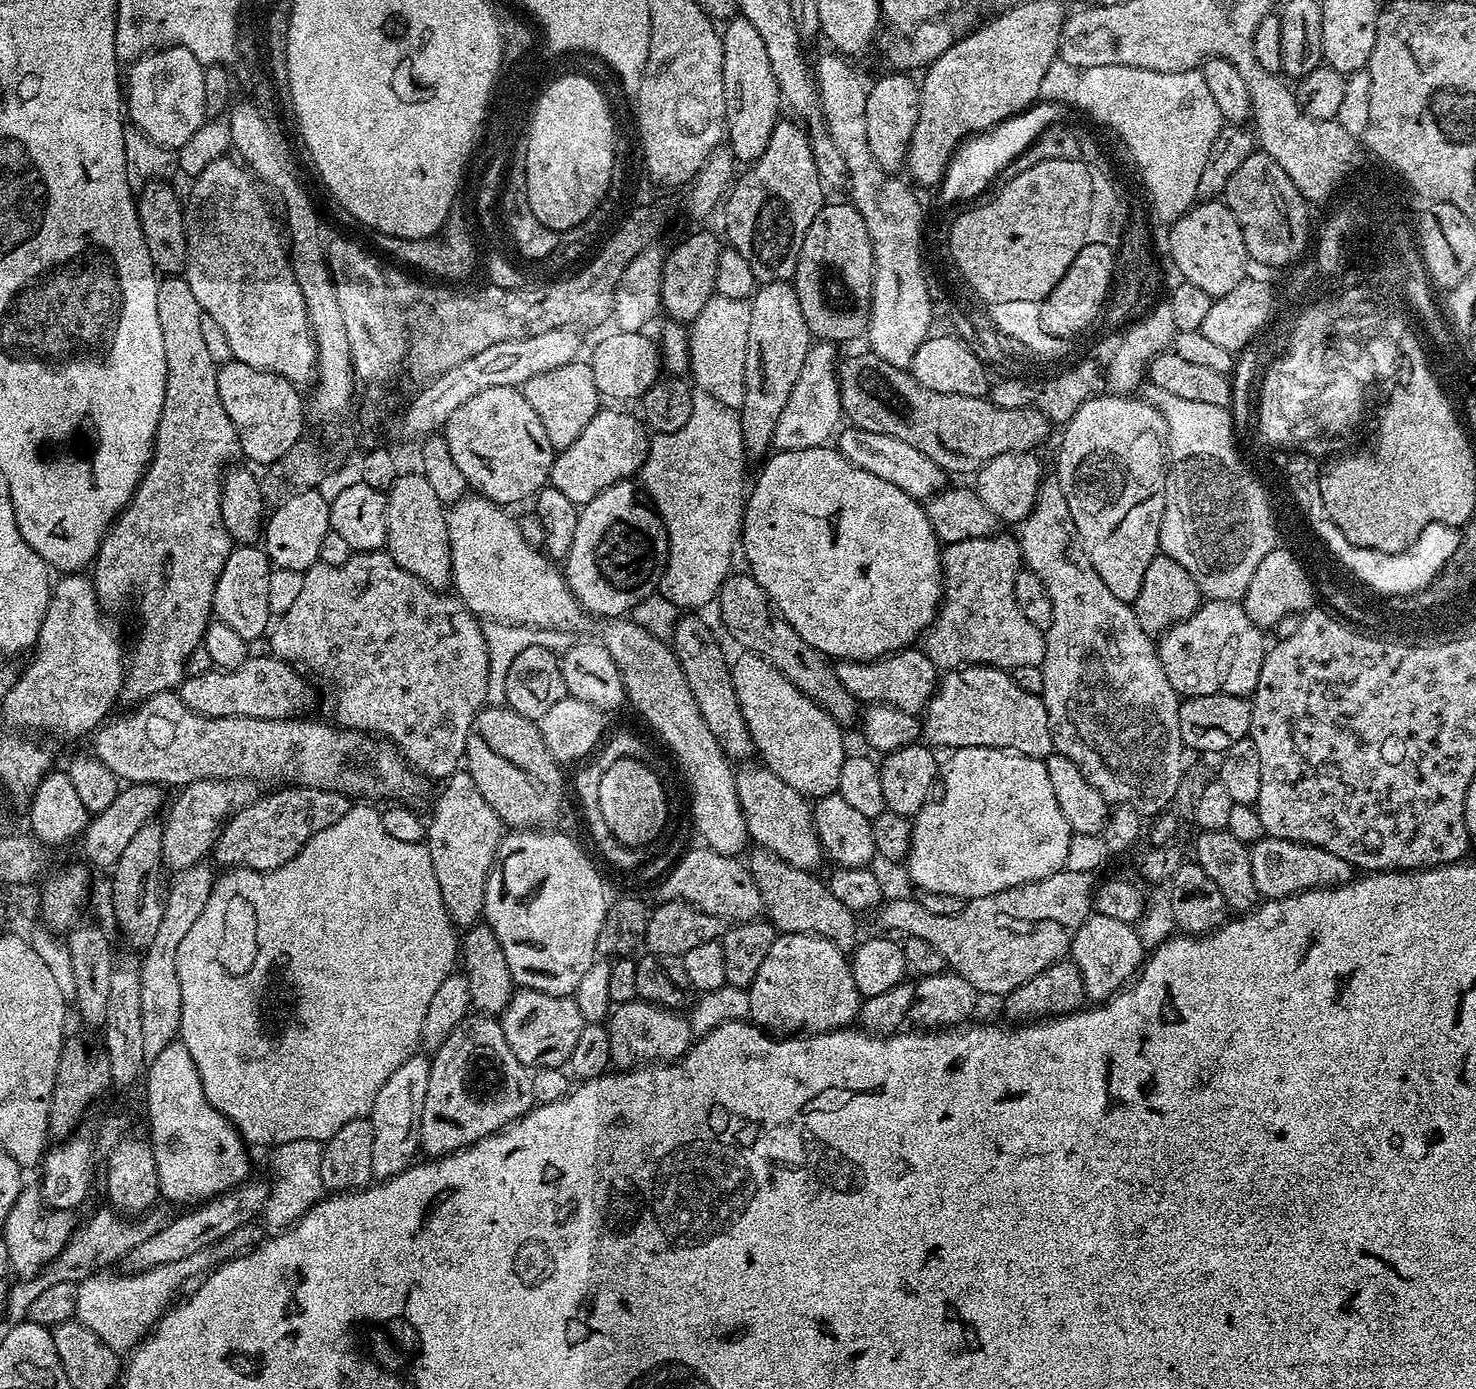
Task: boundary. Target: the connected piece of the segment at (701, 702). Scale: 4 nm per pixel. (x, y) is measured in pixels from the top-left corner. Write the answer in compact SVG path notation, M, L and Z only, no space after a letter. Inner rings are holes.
M684 614L677 619L676 628L670 637L670 647L676 653L678 662L684 671L686 686L702 710L702 719L710 729L710 734L718 738L725 756L733 762L748 762L753 759L756 747L750 738L750 726L742 718L742 706L734 690L729 657L724 657L724 648L712 637L712 628L700 614Z

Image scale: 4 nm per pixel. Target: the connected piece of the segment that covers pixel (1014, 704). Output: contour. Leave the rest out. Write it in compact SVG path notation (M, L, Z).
M966 664L962 668L948 670L939 677L936 693L928 700L928 707L922 713L922 736L929 745L937 746L941 744L947 750L955 750L958 748L1007 748L1010 752L1019 752L1022 756L1038 756L1047 758L1052 755L1054 749L1052 746L1052 731L1050 730L1050 718L1046 714L1046 706L1043 699L1034 694L1026 694L1026 690L1022 690L1022 686L1018 686L1018 682L1014 682L1011 671L995 668L989 664Z

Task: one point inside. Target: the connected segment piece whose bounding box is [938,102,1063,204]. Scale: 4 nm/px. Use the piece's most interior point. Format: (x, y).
(977, 161)

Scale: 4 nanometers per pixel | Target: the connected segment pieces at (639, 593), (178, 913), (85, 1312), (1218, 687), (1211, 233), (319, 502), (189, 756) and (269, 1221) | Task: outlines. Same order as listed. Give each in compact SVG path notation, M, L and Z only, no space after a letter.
M631 479L619 480L579 509L578 526L574 526L574 542L570 545L568 557L562 562L562 571L568 589L585 613L608 616L604 618L623 617L631 613L638 602L653 595L660 583L668 559L668 532L652 504L640 501L641 493L637 485L632 483Z
M202 859L190 867L184 868L173 877L173 884L169 885L165 895L165 904L161 925L158 926L154 939L150 942L150 946L143 949L142 962L139 961L139 984L141 989L141 1009L142 1009L142 1052L147 1061L153 1060L162 1054L162 1050L166 1046L175 1043L179 1037L181 1024L181 983L178 982L177 972L177 950L179 943L185 938L187 931L194 926L194 922L198 920L202 910L205 909L206 902L212 893L215 884L216 872L213 863L209 859Z
M255 1220L244 1226L238 1226L234 1234L227 1235L218 1244L208 1244L195 1254L190 1254L188 1260L166 1262L145 1272L130 1272L119 1274L120 1276L106 1276L110 1274L87 1276L85 1280L76 1284L78 1306L75 1319L90 1330L94 1330L94 1334L98 1334L98 1338L102 1338L102 1342L106 1342L106 1346L110 1346L117 1354L127 1353L156 1327L173 1299L172 1294L182 1284L191 1276L199 1277L216 1267L220 1260L218 1257L220 1251L228 1252L224 1254L251 1252L257 1245L264 1243L265 1239L265 1227Z
M1205 599L1200 609L1186 619L1178 621L1158 640L1160 665L1170 678L1170 686L1184 698L1202 694L1234 694L1251 697L1258 686L1258 674L1262 674L1262 662L1266 651L1265 633L1246 614L1243 603L1234 600Z
M1219 199L1196 202L1184 212L1166 252L1172 255L1173 266L1187 283L1206 290L1213 298L1230 294L1249 275L1250 261L1246 242L1242 242L1242 230L1232 211Z
M305 488L293 496L286 496L271 509L262 529L262 547L264 553L272 561L273 568L282 570L298 570L305 572L311 564L320 559L318 549L322 547L322 538L329 532L330 503L329 497L323 496L323 491L315 488Z
M175 691L159 692L149 700L139 701L133 708L136 708L133 712L117 720L109 719L95 729L91 737L91 751L110 766L120 782L183 786L199 780L280 780L276 782L325 788L343 792L349 798L367 798L372 802L412 802L426 783L425 777L405 760L403 752L392 741L357 732L354 728L323 724L320 720L304 720L308 718L263 720L249 716L203 716L187 708Z
M319 1140L282 1142L271 1149L272 1176L268 1197L264 1203L262 1220L269 1229L283 1230L305 1216L319 1200L323 1200L326 1189L322 1182L322 1154L324 1144Z

